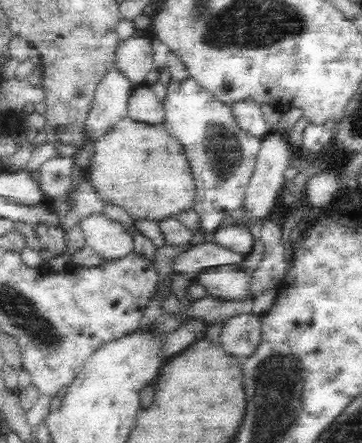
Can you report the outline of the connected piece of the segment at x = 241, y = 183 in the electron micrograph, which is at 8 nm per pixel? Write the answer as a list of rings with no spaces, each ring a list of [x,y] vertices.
[[[192,78],[177,82],[171,80],[163,99],[163,126],[180,141],[192,175],[196,197],[192,208],[199,217],[199,227],[204,233],[214,233],[220,223],[238,207],[242,207],[246,189],[257,162],[262,138],[248,135],[236,121],[230,102],[217,100]]]

